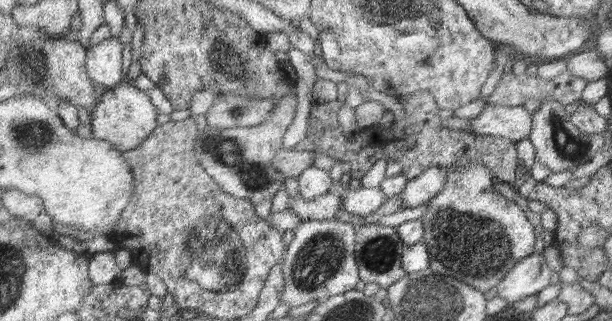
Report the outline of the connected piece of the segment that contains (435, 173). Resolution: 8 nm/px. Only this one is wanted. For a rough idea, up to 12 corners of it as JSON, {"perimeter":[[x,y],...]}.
{"perimeter":[[434,166],[408,182],[403,207],[432,201],[447,184],[450,170]]}

